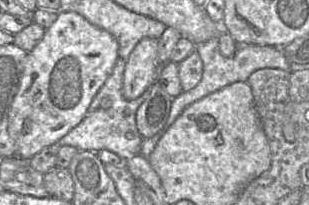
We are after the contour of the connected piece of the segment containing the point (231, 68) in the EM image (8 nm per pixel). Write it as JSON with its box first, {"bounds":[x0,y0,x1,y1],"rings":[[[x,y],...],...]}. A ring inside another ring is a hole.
{"bounds":[140,38,290,159],"rings":[[[212,38],[206,42],[196,44],[196,51],[203,62],[203,74],[196,87],[189,91],[182,91],[175,97],[164,127],[153,137],[142,140],[140,154],[148,159],[156,144],[181,113],[195,101],[215,92],[234,82],[246,82],[249,76],[256,70],[263,68],[276,68],[290,71],[290,62],[283,54],[282,48],[274,46],[263,46],[254,44],[238,44],[235,54],[232,57],[224,57],[219,50],[218,38]]]}

